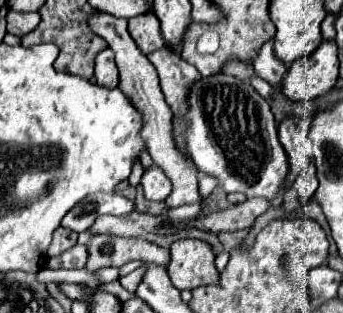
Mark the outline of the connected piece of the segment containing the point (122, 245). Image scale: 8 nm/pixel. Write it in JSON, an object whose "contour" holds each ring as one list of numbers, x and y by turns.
{"contour":[[113,235,91,237,87,249,89,249,89,259,87,259,89,271,99,271,103,267,121,267,133,259,141,259,153,265,167,265,167,253,169,253,169,249,157,247,145,241,143,237,125,239]]}

